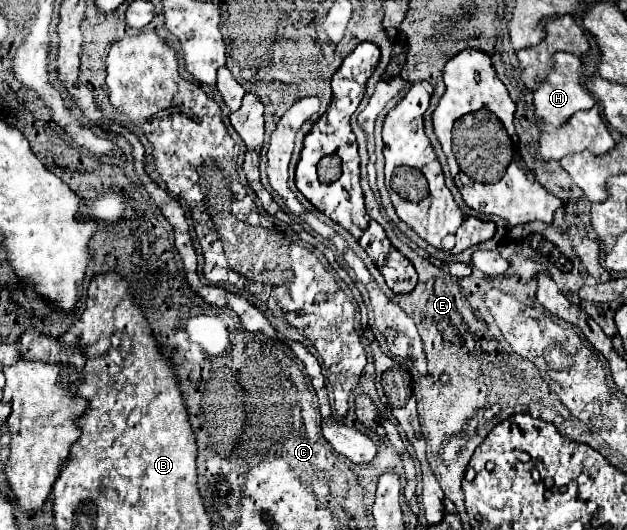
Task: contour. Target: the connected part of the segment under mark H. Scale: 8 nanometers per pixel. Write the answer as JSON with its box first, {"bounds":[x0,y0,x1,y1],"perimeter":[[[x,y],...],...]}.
{"bounds":[533,52,595,130],"perimeter":[[[557,52],[553,56],[555,60],[555,68],[553,72],[539,84],[539,88],[533,94],[533,102],[535,102],[535,114],[539,116],[539,128],[541,130],[557,130],[561,128],[577,110],[587,110],[595,104],[593,96],[579,84],[579,80],[583,78],[583,60],[575,54],[567,54],[567,52]]]}

